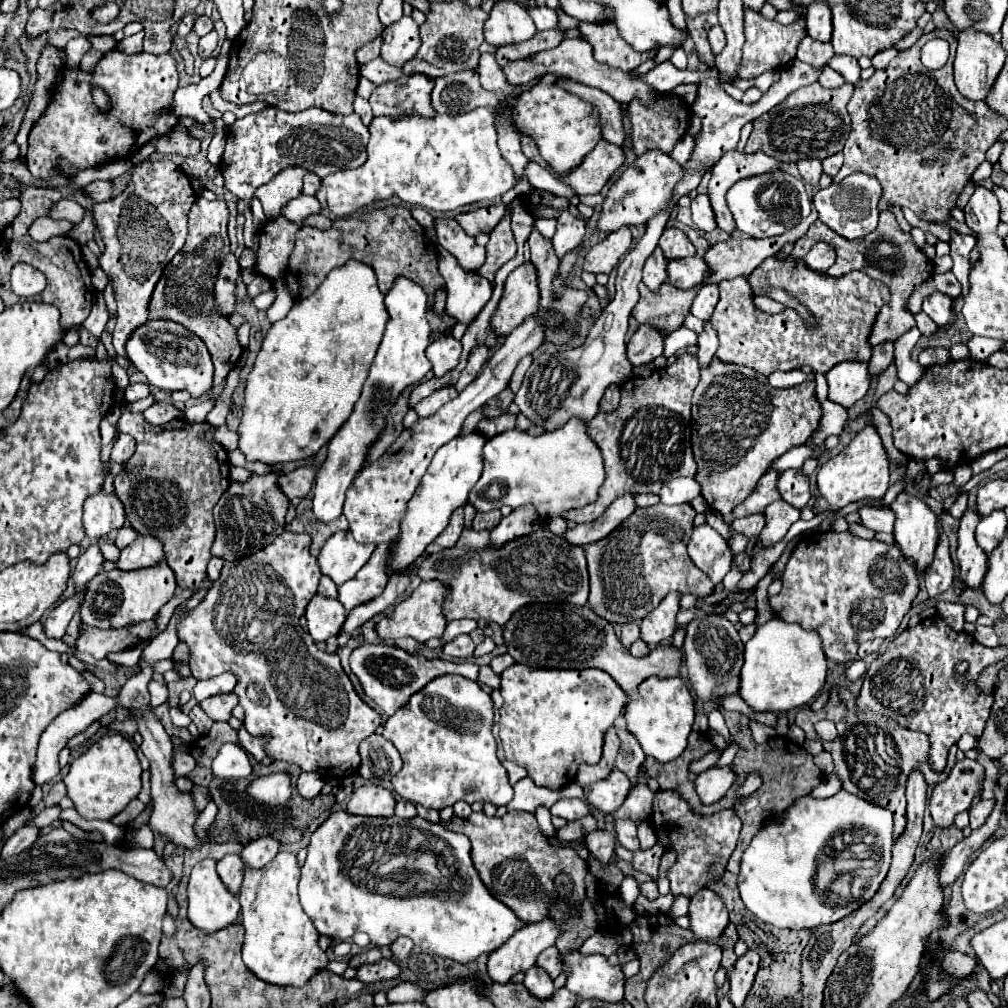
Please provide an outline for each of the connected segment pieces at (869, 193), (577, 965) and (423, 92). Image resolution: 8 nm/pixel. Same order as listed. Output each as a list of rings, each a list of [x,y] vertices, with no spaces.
[[[854,172],[840,184],[830,184],[828,188],[820,188],[812,202],[818,212],[818,220],[832,228],[836,234],[844,238],[862,238],[876,230],[878,226],[878,200],[882,196],[882,186],[876,176]]]
[[[578,950],[564,956],[564,970],[570,970],[566,988],[582,996],[582,1000],[598,998],[620,1002],[624,998],[624,974],[620,966],[610,966],[600,954],[582,956]]]
[[[414,74],[378,86],[370,96],[374,116],[398,118],[402,114],[434,114],[434,108],[430,104],[432,86],[432,78]]]

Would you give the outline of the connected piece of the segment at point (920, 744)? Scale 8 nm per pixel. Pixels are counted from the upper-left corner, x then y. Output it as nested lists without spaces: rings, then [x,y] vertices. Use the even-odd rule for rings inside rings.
[[[836,688],[830,692],[828,704],[820,712],[800,710],[796,714],[796,724],[806,732],[808,740],[818,738],[814,732],[814,724],[818,720],[832,720],[838,728],[838,738],[834,742],[824,742],[824,750],[834,756],[834,774],[842,782],[842,790],[856,794],[876,806],[884,806],[894,814],[894,840],[902,836],[906,830],[906,778],[914,768],[920,768],[926,783],[933,788],[938,782],[944,781],[956,763],[957,745],[953,745],[947,757],[947,764],[943,772],[936,773],[930,767],[928,754],[930,752],[930,738],[928,734],[914,732],[900,728],[894,720],[874,714],[874,712],[860,712],[854,708],[854,696],[846,688]]]

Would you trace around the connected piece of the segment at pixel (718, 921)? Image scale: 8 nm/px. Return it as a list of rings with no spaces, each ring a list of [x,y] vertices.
[[[710,888],[698,890],[690,902],[690,930],[696,938],[718,938],[728,924],[728,908],[722,896]]]

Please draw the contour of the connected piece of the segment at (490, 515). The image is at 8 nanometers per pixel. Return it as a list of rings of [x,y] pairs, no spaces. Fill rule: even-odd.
[[[490,510],[490,512],[476,512],[474,520],[472,520],[472,528],[474,530],[492,530],[494,526],[498,526],[498,522],[502,520],[500,510]]]

